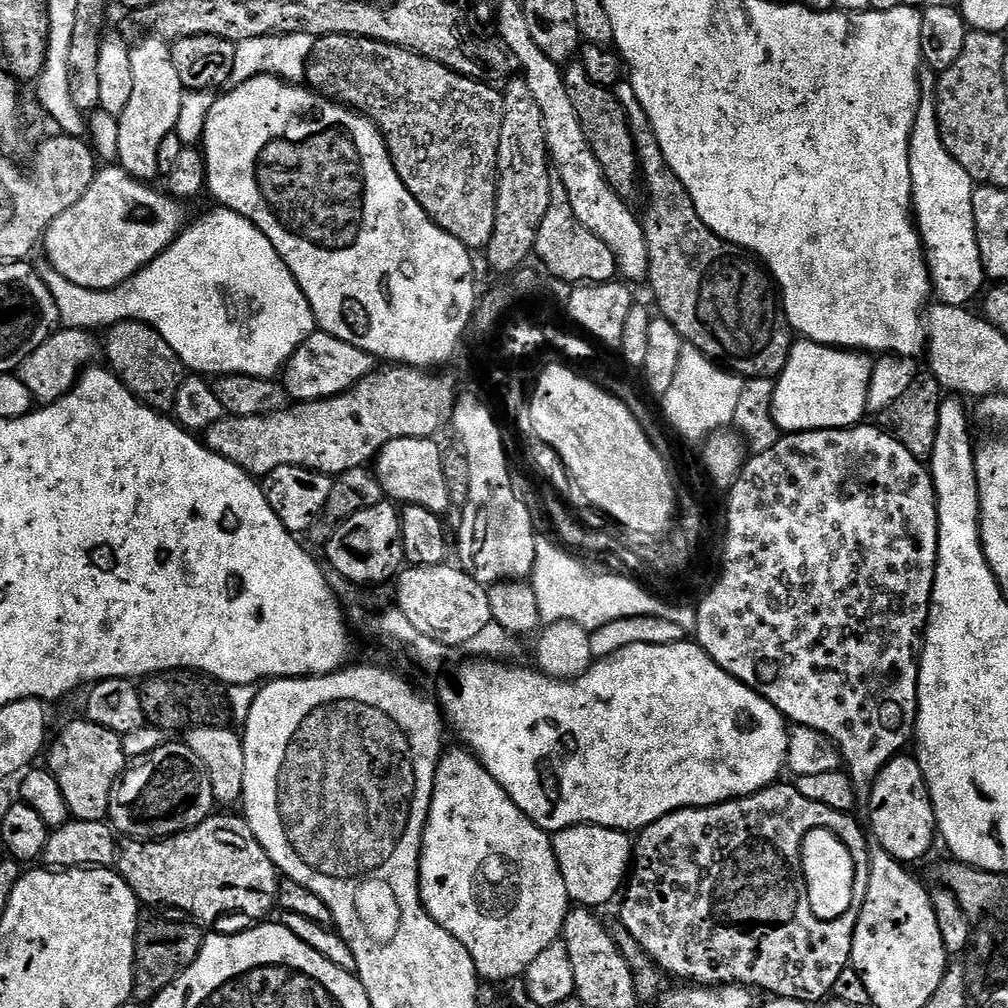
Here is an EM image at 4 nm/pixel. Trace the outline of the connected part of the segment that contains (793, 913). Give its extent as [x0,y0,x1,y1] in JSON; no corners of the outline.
[618,782,870,1006]

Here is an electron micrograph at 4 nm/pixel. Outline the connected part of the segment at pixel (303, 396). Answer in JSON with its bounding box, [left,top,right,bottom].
[282,330,377,402]

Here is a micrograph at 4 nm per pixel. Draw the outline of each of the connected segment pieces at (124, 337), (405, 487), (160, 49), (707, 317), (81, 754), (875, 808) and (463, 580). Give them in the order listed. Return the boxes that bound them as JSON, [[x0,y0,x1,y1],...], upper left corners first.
[[102,320,186,413],[374,438,453,517],[117,35,185,182],[614,78,790,377],[46,718,126,820],[867,755,938,860],[395,562,493,650]]

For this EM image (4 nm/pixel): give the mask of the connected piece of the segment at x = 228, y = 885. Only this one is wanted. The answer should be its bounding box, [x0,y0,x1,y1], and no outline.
[118,814,278,922]

